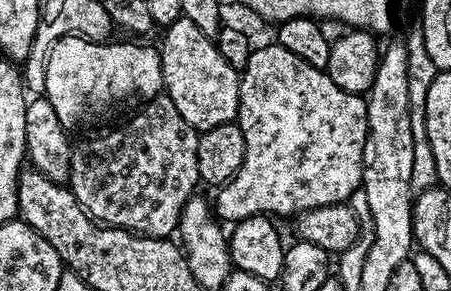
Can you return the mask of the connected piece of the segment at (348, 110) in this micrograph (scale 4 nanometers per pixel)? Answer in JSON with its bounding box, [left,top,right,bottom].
[216,43,366,223]

